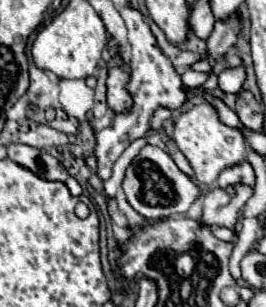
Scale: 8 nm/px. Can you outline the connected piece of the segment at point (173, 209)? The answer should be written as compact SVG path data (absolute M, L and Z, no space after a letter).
M151 144L141 148L141 152L135 156L131 166L127 168L125 180L123 180L123 190L127 194L127 202L147 220L185 212L191 206L191 202L197 198L197 194L203 192L201 186L197 186L189 176L185 176L175 166L175 162L171 160L171 156L167 152L163 152L161 148L151 146Z

